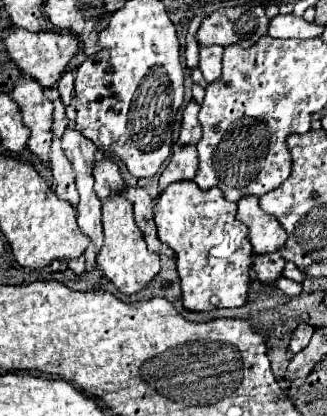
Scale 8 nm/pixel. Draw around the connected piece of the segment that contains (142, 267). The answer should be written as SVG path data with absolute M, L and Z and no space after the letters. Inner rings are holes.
M100 160L100 162L96 162L96 166L94 166L94 178L96 178L94 192L96 192L96 196L98 196L100 202L102 202L102 226L104 226L104 248L102 248L100 254L98 254L98 266L102 268L104 276L106 276L122 294L128 294L128 296L130 296L130 294L136 294L136 292L144 290L144 288L156 278L156 274L160 272L160 256L154 254L154 252L150 252L150 250L146 248L144 236L142 236L142 232L136 228L130 200L126 200L124 196L120 196L120 190L122 190L122 186L126 186L126 184L124 184L124 180L122 180L122 176L120 176L118 166L116 166L112 160Z

